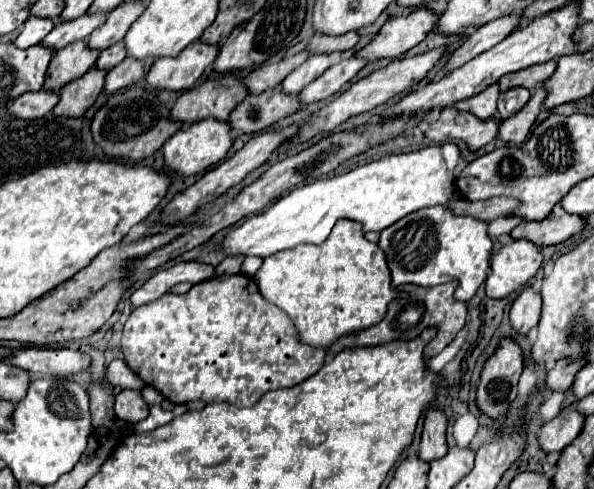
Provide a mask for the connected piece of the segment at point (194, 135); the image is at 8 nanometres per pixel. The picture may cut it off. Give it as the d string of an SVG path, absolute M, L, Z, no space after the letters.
M203 118L199 122L187 124L187 128L181 128L179 132L175 132L163 146L163 156L165 156L165 164L175 170L177 174L185 174L185 176L195 176L199 172L203 172L205 168L221 162L229 148L233 146L233 130L229 126L229 122L221 122L221 120L213 120L213 118Z

